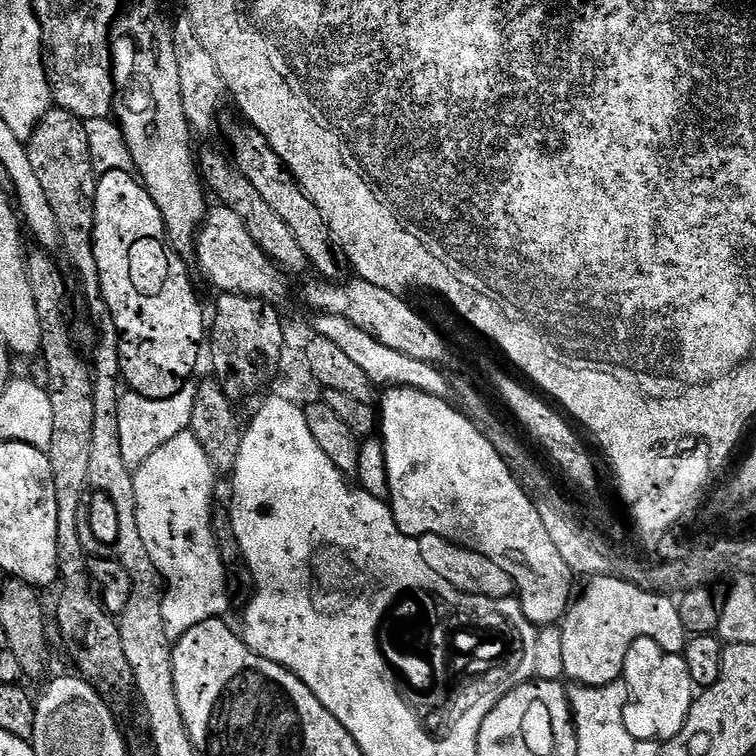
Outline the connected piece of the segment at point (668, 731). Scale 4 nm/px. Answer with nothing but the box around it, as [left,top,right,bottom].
[624,636,694,742]

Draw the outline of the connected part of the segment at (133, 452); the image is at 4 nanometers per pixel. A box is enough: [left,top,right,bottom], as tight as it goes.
[118,382,196,472]

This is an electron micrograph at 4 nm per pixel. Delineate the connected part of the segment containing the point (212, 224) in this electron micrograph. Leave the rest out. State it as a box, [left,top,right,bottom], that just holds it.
[195,206,287,302]

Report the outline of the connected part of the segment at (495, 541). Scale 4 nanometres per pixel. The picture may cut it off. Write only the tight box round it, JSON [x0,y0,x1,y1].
[378,387,574,626]

